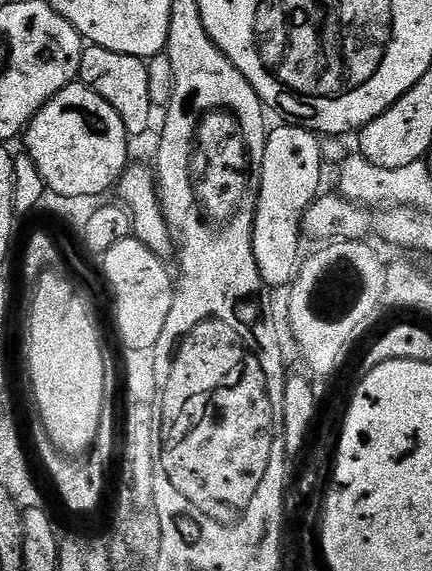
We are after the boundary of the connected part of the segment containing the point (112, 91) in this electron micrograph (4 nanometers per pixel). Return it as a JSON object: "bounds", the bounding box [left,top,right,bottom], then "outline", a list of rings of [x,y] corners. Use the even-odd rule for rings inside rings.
{"bounds":[78,44,153,136],"outline":[[[87,44],[83,47],[78,81],[93,88],[93,92],[97,92],[101,100],[109,100],[113,112],[121,116],[121,124],[125,124],[128,135],[135,136],[146,132],[153,107],[149,100],[149,72],[144,59],[125,56],[121,52],[109,52],[109,48]]]}

